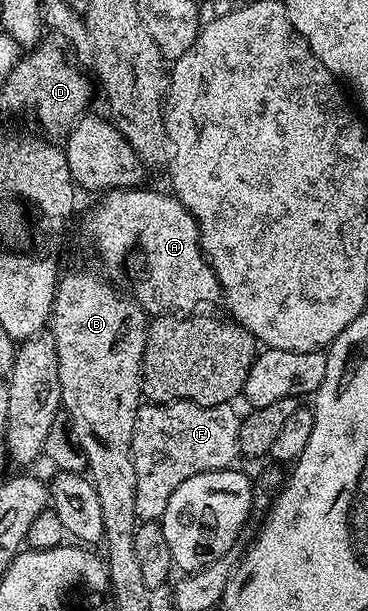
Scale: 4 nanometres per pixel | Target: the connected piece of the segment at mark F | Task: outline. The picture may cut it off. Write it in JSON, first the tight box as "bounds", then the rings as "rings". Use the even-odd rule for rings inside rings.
{"bounds":[132,400,242,522],"rings":[[[177,400],[171,404],[152,404],[143,403],[138,410],[136,418],[136,426],[134,427],[134,437],[132,438],[132,458],[136,466],[136,514],[139,521],[142,522],[158,522],[161,521],[164,514],[164,506],[168,506],[168,498],[172,498],[172,490],[176,490],[176,486],[180,486],[180,482],[184,482],[188,478],[192,478],[196,474],[204,474],[205,472],[215,472],[221,468],[231,467],[235,463],[234,459],[239,459],[238,439],[240,438],[240,428],[242,421],[240,412],[234,409],[230,404],[217,404],[216,406],[200,406],[193,404],[187,400]]]}

